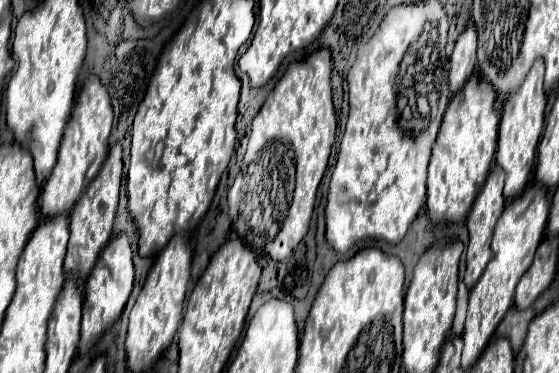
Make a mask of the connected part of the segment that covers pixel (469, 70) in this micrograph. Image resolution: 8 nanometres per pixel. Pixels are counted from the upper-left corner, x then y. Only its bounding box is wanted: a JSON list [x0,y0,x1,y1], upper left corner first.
[449,25,477,95]

